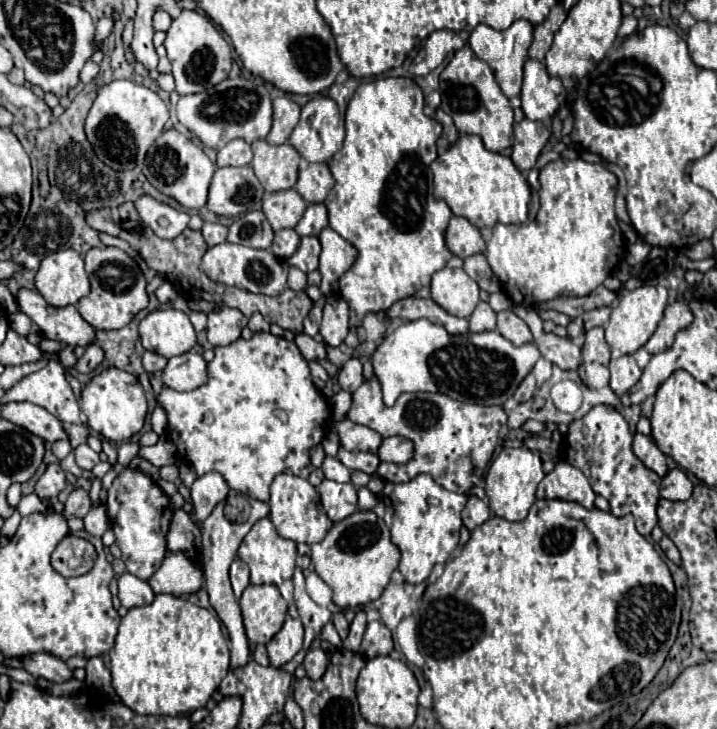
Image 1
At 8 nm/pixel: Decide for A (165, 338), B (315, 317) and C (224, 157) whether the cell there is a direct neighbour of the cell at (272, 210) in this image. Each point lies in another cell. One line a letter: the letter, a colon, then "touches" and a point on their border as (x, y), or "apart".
A: apart
B: apart
C: apart

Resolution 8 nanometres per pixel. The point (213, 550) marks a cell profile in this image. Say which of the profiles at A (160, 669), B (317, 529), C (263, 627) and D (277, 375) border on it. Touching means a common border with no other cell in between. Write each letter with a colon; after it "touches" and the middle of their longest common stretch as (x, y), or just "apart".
A: touches (225, 636)
B: touches (269, 509)
C: touches (243, 623)
D: touches (257, 499)

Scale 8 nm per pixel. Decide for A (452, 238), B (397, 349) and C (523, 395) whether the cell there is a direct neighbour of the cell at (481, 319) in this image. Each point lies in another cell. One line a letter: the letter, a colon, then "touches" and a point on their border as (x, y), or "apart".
A: apart
B: touches (483, 331)
C: apart

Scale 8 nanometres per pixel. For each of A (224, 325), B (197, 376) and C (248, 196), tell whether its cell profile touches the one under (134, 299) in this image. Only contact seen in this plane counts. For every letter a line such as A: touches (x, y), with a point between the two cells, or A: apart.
A: apart
B: apart
C: apart

